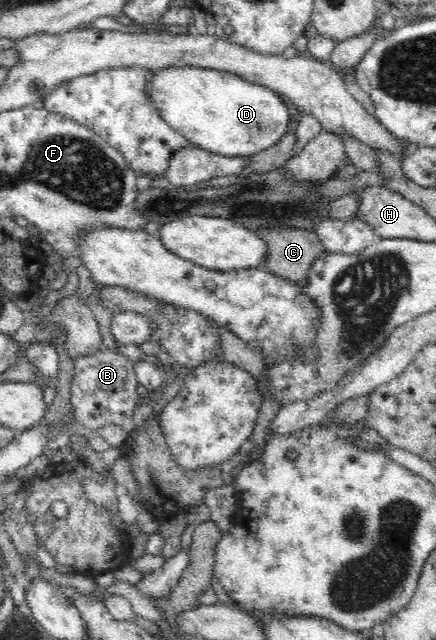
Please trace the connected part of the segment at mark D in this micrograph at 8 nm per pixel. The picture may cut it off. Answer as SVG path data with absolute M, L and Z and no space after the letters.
M167 66L151 74L147 95L158 114L202 150L249 157L273 147L288 130L290 115L280 95L238 75L194 66Z

